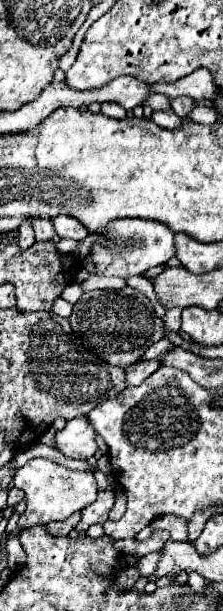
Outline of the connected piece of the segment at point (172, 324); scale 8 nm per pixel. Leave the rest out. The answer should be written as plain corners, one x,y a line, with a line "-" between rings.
174,308
174,310
166,310
166,316
164,316
164,322
166,322
166,328
170,332
180,332
180,308

